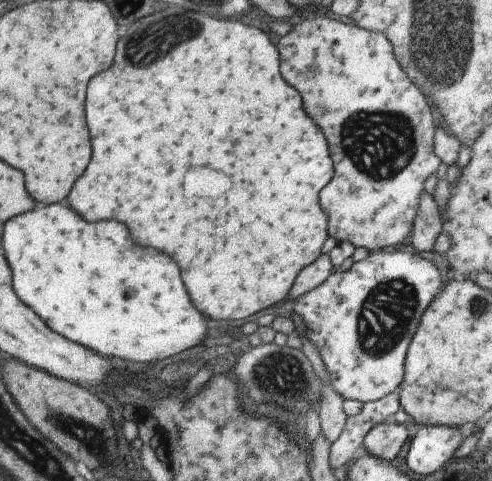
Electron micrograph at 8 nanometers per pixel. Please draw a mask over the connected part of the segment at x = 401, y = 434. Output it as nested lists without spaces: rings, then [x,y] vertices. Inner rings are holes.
[[[393,419],[386,420],[371,428],[363,440],[363,448],[372,456],[391,461],[400,454],[406,440],[408,440],[406,425],[397,423]]]

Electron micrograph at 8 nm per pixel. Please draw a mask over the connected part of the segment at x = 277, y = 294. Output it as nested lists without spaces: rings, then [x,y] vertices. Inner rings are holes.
[[[170,6],[154,16],[147,16],[135,22],[132,28],[128,30],[128,36],[124,36],[120,40],[120,56],[114,64],[114,68],[110,72],[104,72],[100,76],[96,76],[96,80],[92,80],[92,88],[90,88],[90,94],[88,94],[88,122],[92,124],[92,136],[96,136],[96,160],[92,160],[92,168],[88,168],[88,172],[80,178],[80,184],[76,184],[76,188],[72,190],[72,196],[68,198],[68,202],[72,204],[72,208],[76,208],[76,212],[82,212],[82,216],[86,220],[92,220],[92,222],[100,222],[100,220],[122,220],[126,222],[130,228],[132,228],[132,236],[136,236],[136,242],[138,244],[144,244],[144,246],[154,246],[162,252],[168,252],[172,258],[178,260],[178,264],[184,268],[184,280],[188,280],[188,290],[192,292],[192,300],[196,300],[196,306],[210,318],[214,320],[248,320],[250,316],[254,314],[260,314],[280,302],[284,302],[288,296],[291,295],[294,284],[296,284],[296,278],[298,274],[302,272],[310,264],[314,263],[316,258],[320,258],[324,254],[324,248],[328,248],[328,240],[332,240],[331,235],[331,220],[324,214],[324,210],[320,208],[318,204],[318,194],[320,190],[326,186],[326,182],[332,178],[332,158],[330,158],[330,152],[328,152],[328,142],[322,134],[322,130],[308,118],[308,112],[304,108],[304,98],[302,94],[290,84],[286,82],[286,78],[282,76],[282,56],[280,56],[280,47],[276,46],[272,42],[272,34],[264,32],[262,28],[258,26],[248,26],[244,22],[236,22],[236,20],[220,20],[220,18],[212,18],[208,14],[200,14],[200,12],[188,12],[184,8],[178,8],[178,6]],[[138,56],[158,56],[156,60],[152,60],[150,64],[138,64]]]

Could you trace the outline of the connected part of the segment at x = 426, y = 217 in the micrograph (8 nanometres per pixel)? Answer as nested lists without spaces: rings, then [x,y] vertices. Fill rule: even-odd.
[[[427,191],[419,198],[419,210],[415,214],[413,227],[406,244],[415,252],[432,251],[434,241],[441,233],[441,216],[439,206]]]

